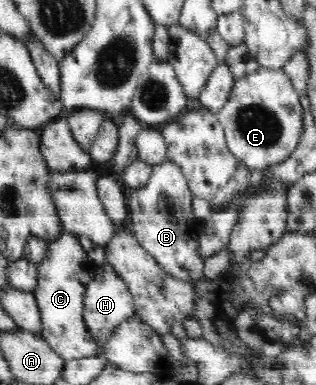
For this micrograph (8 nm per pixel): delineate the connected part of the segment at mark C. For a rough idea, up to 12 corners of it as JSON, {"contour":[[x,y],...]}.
{"contour":[[66,232],[33,291],[40,336],[65,360],[102,355],[83,318],[94,276]]}

